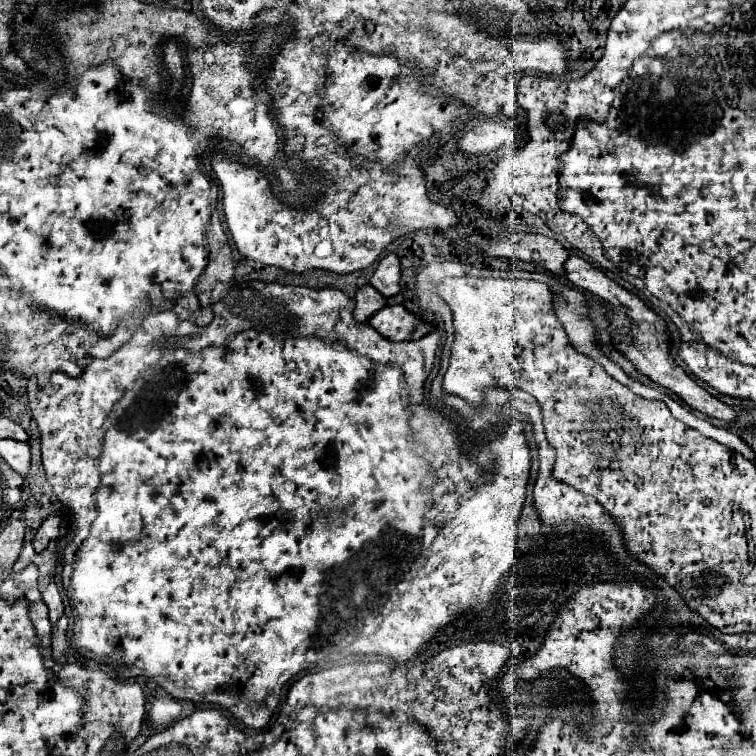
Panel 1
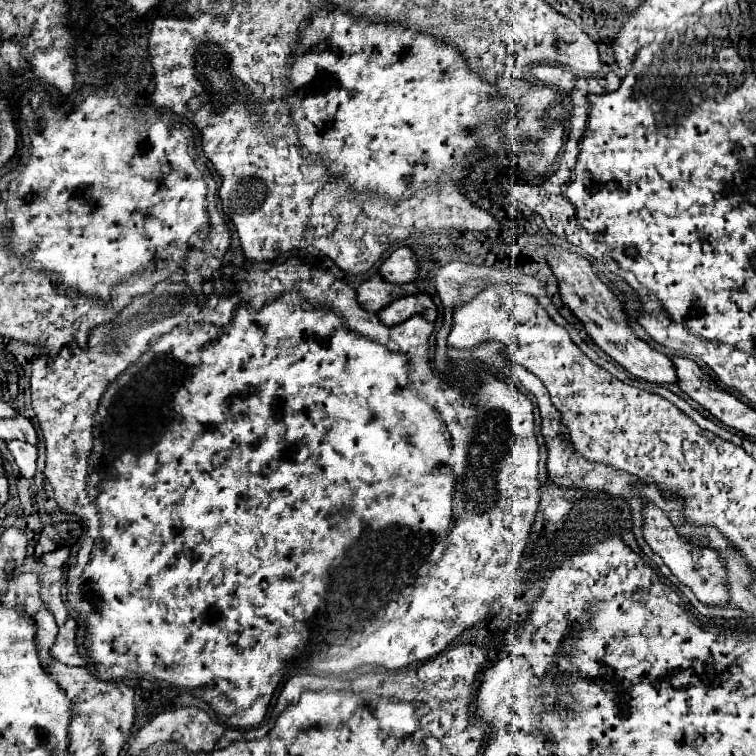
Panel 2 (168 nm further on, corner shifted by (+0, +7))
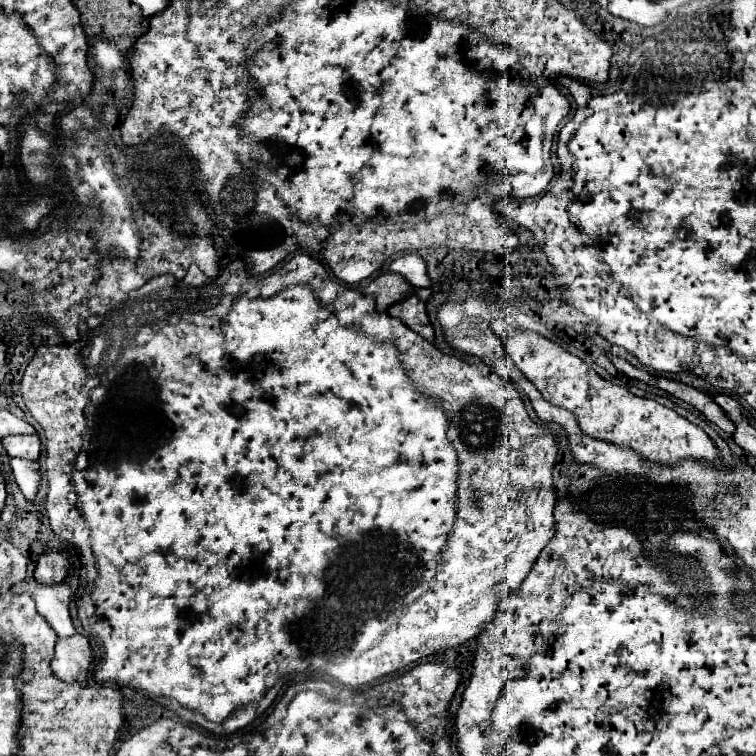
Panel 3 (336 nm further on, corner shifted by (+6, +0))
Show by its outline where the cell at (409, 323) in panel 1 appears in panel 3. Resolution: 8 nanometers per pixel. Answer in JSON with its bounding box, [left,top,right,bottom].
[388,296,434,342]

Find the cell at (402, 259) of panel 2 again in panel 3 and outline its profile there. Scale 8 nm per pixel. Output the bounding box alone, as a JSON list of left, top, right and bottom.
[390,254,430,288]

